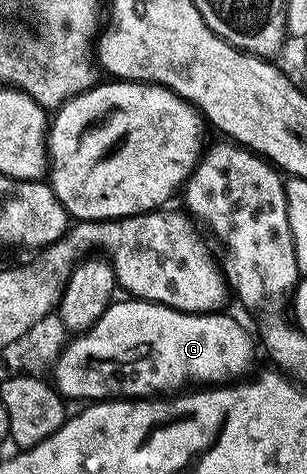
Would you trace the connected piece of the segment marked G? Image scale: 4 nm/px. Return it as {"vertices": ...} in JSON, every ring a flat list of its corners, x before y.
{"vertices":[[119,298,89,331,75,334,66,343,52,368,53,386,59,395,70,401,109,401,115,397,158,397,185,388,186,382,190,385,229,384,247,374,245,371,254,359,254,343,232,316,222,314,177,311,162,303,149,303,147,299]]}

